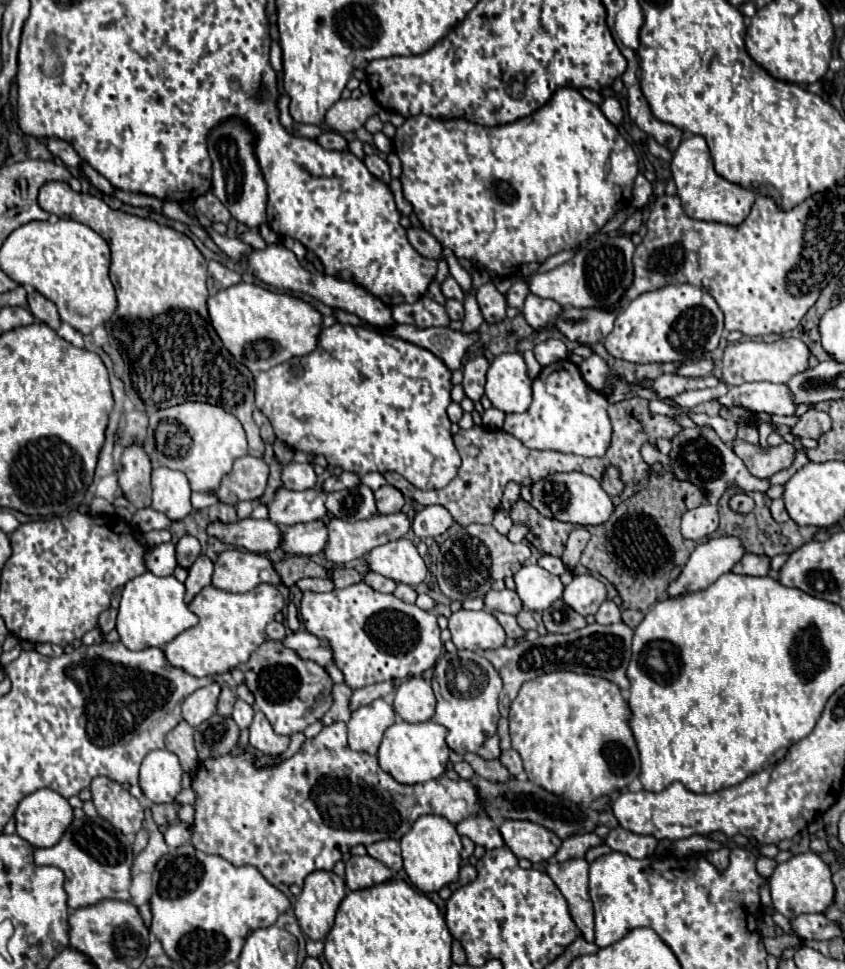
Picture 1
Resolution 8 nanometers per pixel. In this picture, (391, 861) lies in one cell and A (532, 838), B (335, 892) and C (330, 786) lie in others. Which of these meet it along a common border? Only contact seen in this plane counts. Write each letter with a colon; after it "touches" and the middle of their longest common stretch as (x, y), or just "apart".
A: apart
B: apart
C: touches (383, 839)

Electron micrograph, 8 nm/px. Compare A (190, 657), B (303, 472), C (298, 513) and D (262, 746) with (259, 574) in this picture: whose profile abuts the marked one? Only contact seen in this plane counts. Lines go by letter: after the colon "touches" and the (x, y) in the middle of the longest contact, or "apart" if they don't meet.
A: touches (244, 591)
B: apart
C: apart
D: apart

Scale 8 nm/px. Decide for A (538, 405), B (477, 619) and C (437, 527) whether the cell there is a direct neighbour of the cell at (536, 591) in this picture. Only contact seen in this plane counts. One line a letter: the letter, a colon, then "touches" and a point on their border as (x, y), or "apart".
A: apart
B: apart
C: apart

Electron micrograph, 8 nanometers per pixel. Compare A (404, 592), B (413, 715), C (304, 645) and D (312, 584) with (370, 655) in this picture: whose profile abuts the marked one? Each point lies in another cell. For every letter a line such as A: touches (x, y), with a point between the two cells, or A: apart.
A: touches (402, 599)
B: touches (411, 677)
C: touches (325, 641)
D: touches (318, 592)

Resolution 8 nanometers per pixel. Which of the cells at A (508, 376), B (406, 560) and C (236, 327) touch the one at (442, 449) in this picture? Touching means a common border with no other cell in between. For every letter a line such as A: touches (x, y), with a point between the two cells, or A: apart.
A: apart
B: apart
C: touches (293, 357)

